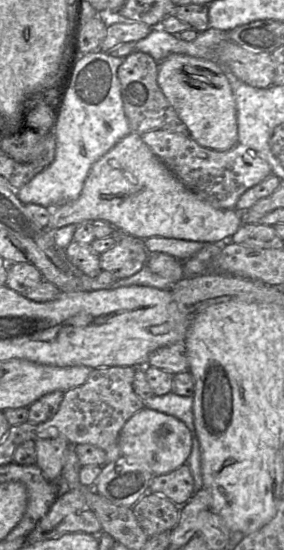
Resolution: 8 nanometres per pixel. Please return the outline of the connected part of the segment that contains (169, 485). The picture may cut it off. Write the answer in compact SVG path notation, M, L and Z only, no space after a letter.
M187 464L166 474L154 476L149 491L161 494L179 507L185 505L194 495L194 480Z

